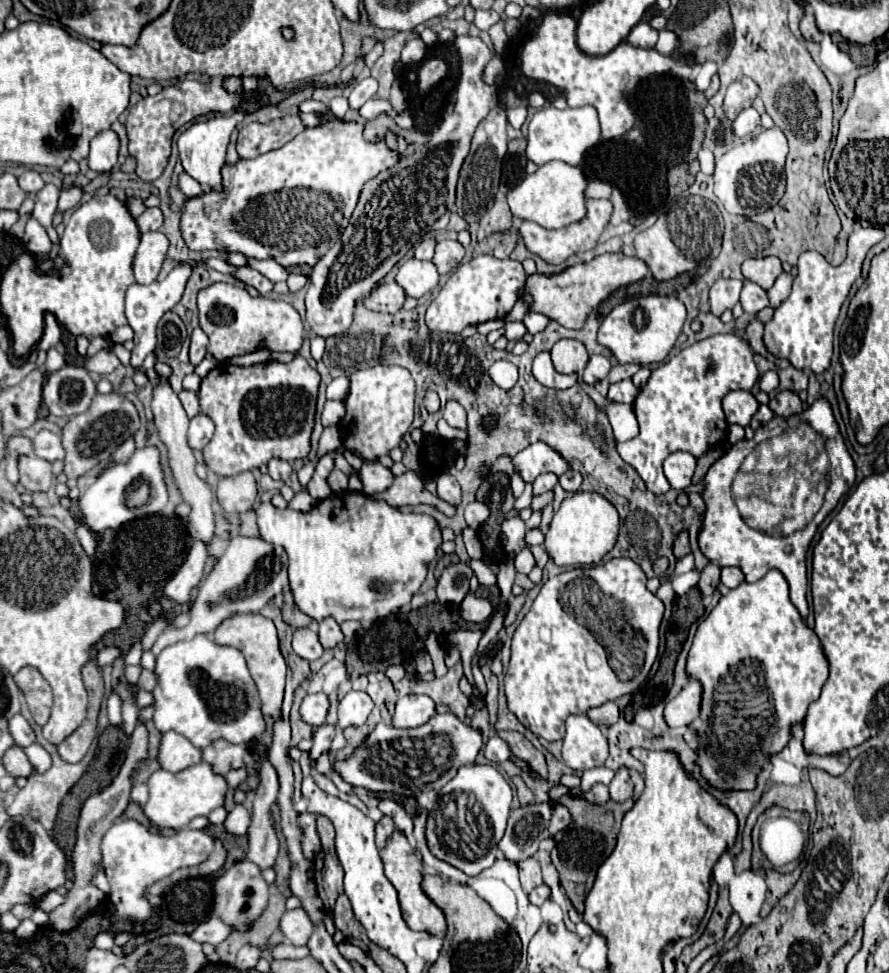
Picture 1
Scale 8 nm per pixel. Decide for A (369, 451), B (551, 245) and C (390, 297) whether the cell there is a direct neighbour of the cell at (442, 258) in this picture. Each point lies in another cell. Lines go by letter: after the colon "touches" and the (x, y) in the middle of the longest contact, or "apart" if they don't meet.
A: apart
B: apart
C: apart

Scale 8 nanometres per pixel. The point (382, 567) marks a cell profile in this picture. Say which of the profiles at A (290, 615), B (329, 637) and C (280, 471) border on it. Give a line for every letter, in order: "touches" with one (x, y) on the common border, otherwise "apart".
A: touches (299, 608)
B: touches (327, 616)
C: apart

